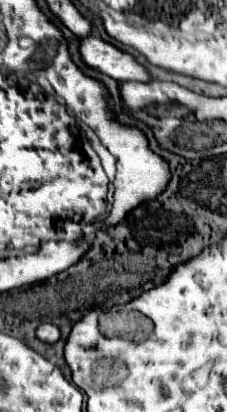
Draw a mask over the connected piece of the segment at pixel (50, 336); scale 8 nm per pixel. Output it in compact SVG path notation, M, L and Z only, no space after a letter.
M41 323L37 329L35 329L35 337L45 341L45 343L55 343L59 339L59 329L51 323Z

